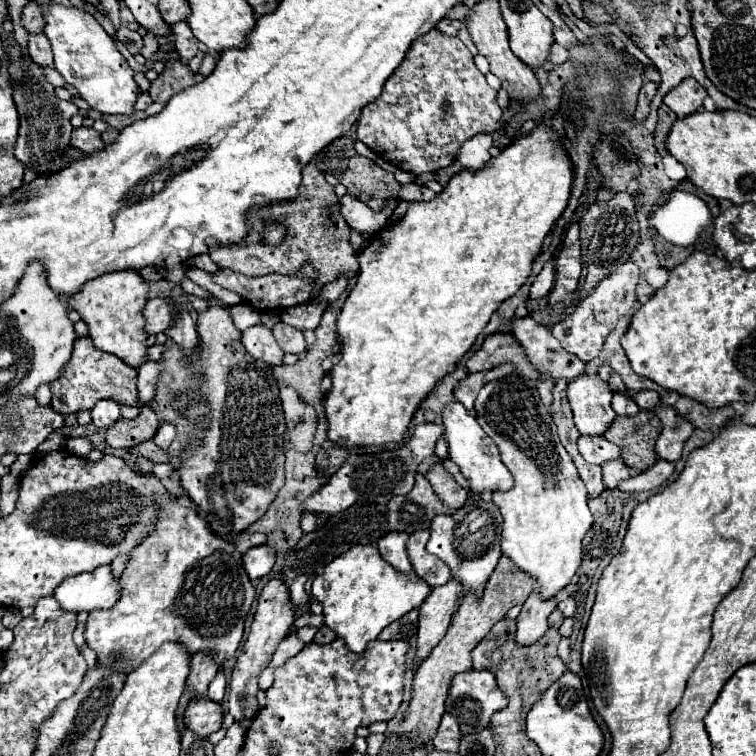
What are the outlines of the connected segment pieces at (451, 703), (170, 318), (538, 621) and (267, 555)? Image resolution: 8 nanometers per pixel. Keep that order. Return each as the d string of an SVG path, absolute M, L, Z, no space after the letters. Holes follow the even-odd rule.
M470 670L470 672L462 672L456 674L452 680L452 688L448 692L448 700L446 700L446 712L450 712L458 724L462 734L468 732L480 732L480 728L488 728L490 726L490 718L504 710L508 706L508 698L504 698L504 692L500 692L494 674L488 670ZM478 724L478 726L476 726Z
M148 300L144 306L144 320L146 320L146 332L148 336L154 336L158 332L166 332L170 324L174 322L174 304L172 300Z
M536 588L528 600L522 606L522 612L518 616L518 630L516 630L516 642L518 644L534 644L544 632L548 630L548 616L556 610L558 598L544 600L540 596L540 590Z
M266 544L254 546L244 554L244 568L246 568L250 580L270 574L274 568L274 562L276 562L276 550Z

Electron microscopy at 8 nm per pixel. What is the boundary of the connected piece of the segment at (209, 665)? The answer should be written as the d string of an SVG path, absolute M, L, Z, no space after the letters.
M198 652L196 656L192 656L192 672L188 676L186 690L194 690L196 692L194 698L206 696L208 684L212 682L216 672L218 672L216 660L212 660L212 656L204 656L204 652Z

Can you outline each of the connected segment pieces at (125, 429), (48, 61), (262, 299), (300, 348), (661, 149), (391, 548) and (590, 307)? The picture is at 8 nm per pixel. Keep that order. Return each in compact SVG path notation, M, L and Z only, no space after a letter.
M142 406L134 420L118 420L106 432L106 442L112 448L132 448L140 442L152 440L160 426L160 418L150 406Z
M34 34L28 40L28 52L32 56L32 60L40 66L48 66L54 68L54 60L52 60L52 50L48 44L48 38L44 34Z
M304 264L300 268L298 274L294 276L282 276L282 274L266 274L266 276L256 276L256 278L248 278L240 272L232 272L232 270L218 270L212 280L216 284L220 284L226 290L232 290L236 294L242 296L242 300L246 300L248 304L252 304L254 308L260 308L262 312L274 310L274 308L288 308L288 306L298 306L298 304L306 304L314 298L320 296L322 286L316 286L316 270L310 264Z
M278 322L272 328L272 332L274 332L274 338L284 352L290 352L290 354L304 354L306 352L306 340L304 340L302 330L288 326L284 322Z
M662 104L658 110L658 126L656 126L656 150L660 156L668 154L664 142L666 142L666 136L668 136L674 122L676 122L676 114L666 104Z
M388 532L388 536L382 536L378 542L380 554L384 560L388 560L394 568L398 568L400 572L412 572L408 554L406 554L406 540L408 534L406 532Z
M628 260L622 266L618 266L608 278L604 278L598 284L598 288L576 308L576 312L568 320L564 320L552 328L554 338L568 352L576 354L580 360L584 360L584 362L594 360L600 354L602 344L604 344L606 336L612 332L612 328L616 326L618 318L630 314L630 310L636 302L636 294L634 294L636 284L638 284L638 266L632 260Z

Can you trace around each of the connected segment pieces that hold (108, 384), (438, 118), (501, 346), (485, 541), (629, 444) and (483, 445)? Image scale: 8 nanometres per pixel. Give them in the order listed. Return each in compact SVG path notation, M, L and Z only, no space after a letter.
M82 338L74 342L72 360L68 360L68 368L64 376L50 384L52 390L52 408L64 416L76 414L80 410L92 410L94 404L102 398L110 398L118 404L136 406L138 404L138 390L136 390L136 368L124 364L120 358L100 352L94 348L90 338Z
M430 30L426 36L420 36L396 72L384 84L384 90L378 100L362 108L362 116L356 126L356 136L378 156L386 156L394 166L412 172L436 172L452 164L460 146L476 136L478 132L494 134L500 126L502 110L496 102L496 90L488 86L484 74L474 64L474 54L462 44L460 38L446 36L442 32Z
M500 332L486 336L482 348L466 360L466 370L488 372L504 362L512 362L516 372L528 380L536 380L538 376L538 372L532 368L530 360L524 354L524 348L520 348L518 340L512 334L500 334Z
M478 498L466 504L464 508L456 510L452 516L446 516L446 514L436 516L430 526L432 536L426 550L438 556L440 560L444 560L450 566L452 576L458 578L466 590L476 590L476 596L482 596L488 576L492 576L498 564L498 558L502 556L500 524L502 524L502 516L496 504Z
M640 410L636 416L618 416L604 434L622 450L622 460L628 468L642 472L656 462L654 444L662 424L654 412Z
M450 402L444 406L442 424L444 424L444 438L446 438L448 450L450 450L450 460L458 464L464 478L470 482L470 490L480 492L480 496L488 496L494 490L512 488L514 480L500 458L498 446L486 436L486 432L478 424L478 420L460 402Z

